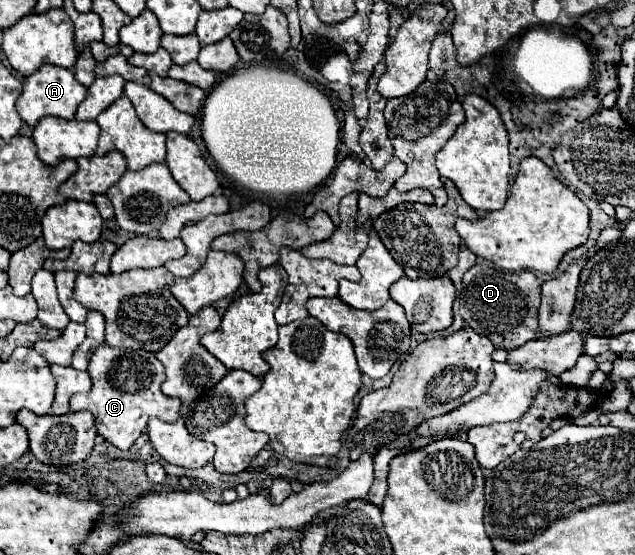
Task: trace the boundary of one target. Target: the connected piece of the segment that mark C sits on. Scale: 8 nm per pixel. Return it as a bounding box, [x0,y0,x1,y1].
[71,344,181,450]

